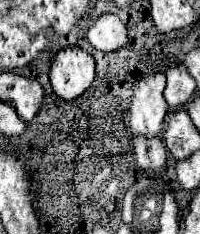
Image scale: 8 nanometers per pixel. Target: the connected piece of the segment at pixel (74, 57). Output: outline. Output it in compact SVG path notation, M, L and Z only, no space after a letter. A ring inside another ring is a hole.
M67 46L51 58L49 80L53 92L63 100L79 98L95 76L95 60L79 46Z

